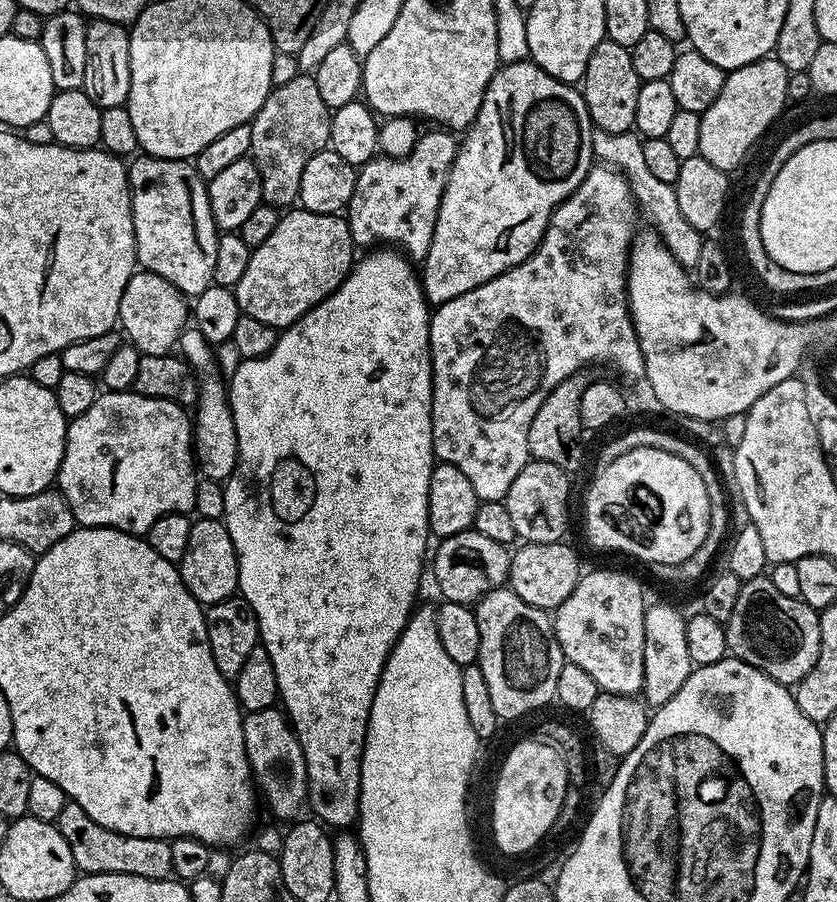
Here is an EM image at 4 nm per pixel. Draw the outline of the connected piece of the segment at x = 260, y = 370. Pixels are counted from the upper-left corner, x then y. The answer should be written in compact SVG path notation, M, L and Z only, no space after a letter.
M380 246L375 250L368 250L363 253L364 256L355 261L352 265L352 271L341 284L322 302L315 304L306 314L302 314L294 321L289 328L283 329L276 337L274 350L262 358L253 360L240 360L237 368L232 372L232 381L227 381L227 393L229 408L232 411L234 420L234 430L237 432L237 464L236 469L228 477L224 484L224 497L226 498L226 510L224 511L223 522L228 527L230 538L234 542L234 550L238 558L238 574L240 575L239 595L251 606L256 615L256 621L260 627L259 643L270 654L270 662L274 662L274 678L278 678L278 690L280 691L278 700L282 705L295 733L298 742L302 746L302 754L306 758L306 774L308 775L308 798L307 803L312 804L315 819L329 829L348 830L348 828L357 823L360 810L360 767L362 766L362 754L364 753L364 739L368 733L368 719L370 710L374 702L376 687L380 681L382 670L386 666L388 656L392 653L392 648L398 642L402 630L408 624L408 619L412 616L417 607L416 595L420 592L420 575L426 572L426 553L429 551L428 540L430 533L428 530L428 495L430 494L430 474L434 467L434 453L432 451L432 355L430 354L430 322L432 321L432 312L426 297L424 296L424 285L421 277L412 267L413 261L405 256L403 252L391 247Z

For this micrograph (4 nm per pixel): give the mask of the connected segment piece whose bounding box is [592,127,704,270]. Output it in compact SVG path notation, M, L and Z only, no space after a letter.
M595 127L592 131L593 157L603 165L614 167L627 177L631 186L632 196L635 197L637 205L650 216L654 222L653 227L660 235L664 245L674 254L678 263L687 269L693 269L702 250L704 236L695 230L694 226L686 222L686 218L679 209L675 185L659 181L654 174L647 169L642 151L643 141L635 132L623 132L622 134L607 134L601 128Z

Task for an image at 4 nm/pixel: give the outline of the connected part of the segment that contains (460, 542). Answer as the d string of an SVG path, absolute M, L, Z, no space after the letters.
M475 530L445 536L437 544L440 545L437 546L436 553L434 548L430 556L430 572L436 575L436 584L440 587L444 600L472 606L490 590L507 585L512 557L505 545L494 542Z

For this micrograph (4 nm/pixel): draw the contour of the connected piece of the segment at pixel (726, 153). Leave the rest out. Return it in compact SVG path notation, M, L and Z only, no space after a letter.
M775 58L755 60L741 68L733 68L725 75L722 94L710 102L705 112L700 113L702 131L698 133L698 146L702 158L718 170L732 174L748 156L756 139L775 122L789 103L786 94L788 71Z

